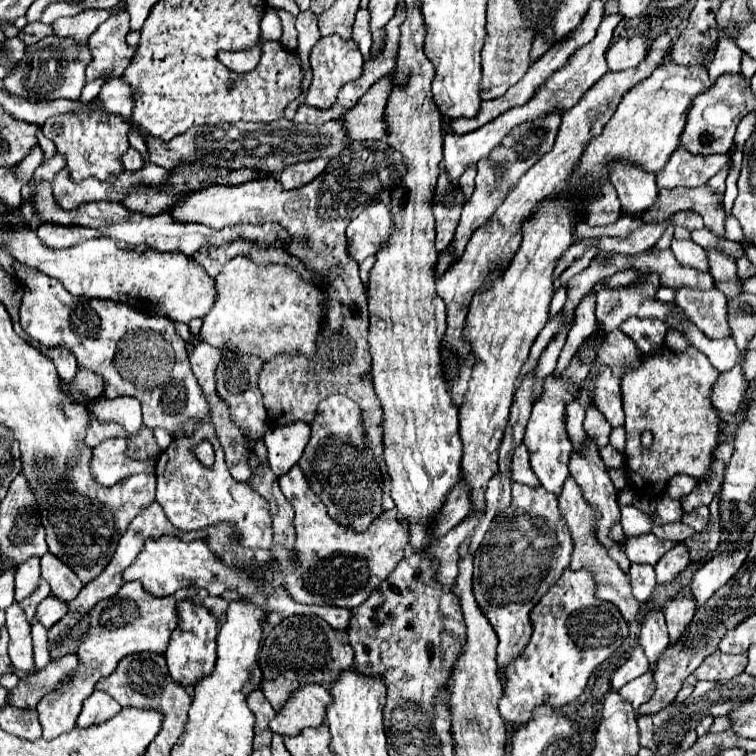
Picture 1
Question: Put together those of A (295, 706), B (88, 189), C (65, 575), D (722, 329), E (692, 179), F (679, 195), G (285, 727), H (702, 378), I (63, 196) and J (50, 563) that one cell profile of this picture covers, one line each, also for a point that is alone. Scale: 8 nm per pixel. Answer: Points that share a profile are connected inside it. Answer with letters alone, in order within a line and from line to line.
A G
B I
C J
D
E
F
H

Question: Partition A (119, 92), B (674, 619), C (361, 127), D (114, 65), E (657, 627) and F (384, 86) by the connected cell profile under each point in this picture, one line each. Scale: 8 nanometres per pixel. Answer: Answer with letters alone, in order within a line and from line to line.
A
B
C F
D
E

